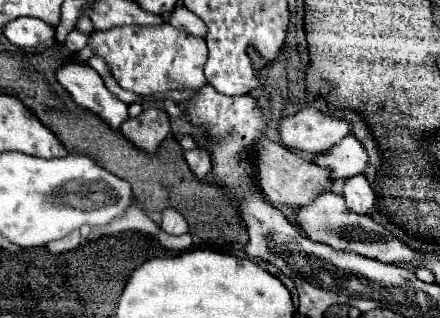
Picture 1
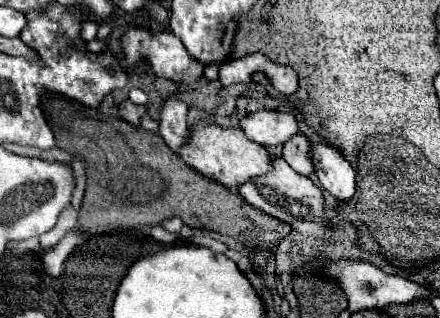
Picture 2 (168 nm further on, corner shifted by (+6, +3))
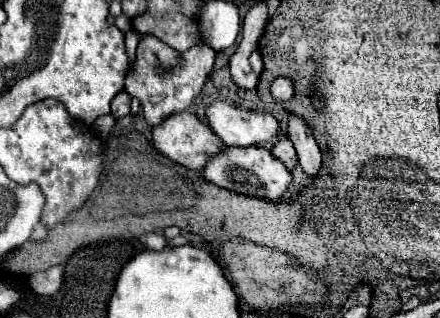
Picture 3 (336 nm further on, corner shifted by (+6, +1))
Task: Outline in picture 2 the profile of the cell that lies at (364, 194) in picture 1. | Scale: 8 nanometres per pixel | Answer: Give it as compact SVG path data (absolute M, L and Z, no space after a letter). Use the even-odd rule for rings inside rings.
M315 143L315 145L313 145L313 163L317 165L317 177L319 177L319 181L321 181L321 187L323 187L325 191L329 191L335 199L339 199L339 201L349 201L349 199L355 195L355 171L353 171L353 167L349 165L349 161L347 161L335 147Z

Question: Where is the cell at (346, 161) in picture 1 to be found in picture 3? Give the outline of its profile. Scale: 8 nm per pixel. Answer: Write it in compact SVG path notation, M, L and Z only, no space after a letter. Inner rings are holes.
M283 137L283 139L279 139L275 145L273 145L273 149L271 149L271 155L273 157L277 157L289 171L293 171L293 167L297 165L297 155L295 155L295 147L293 147L293 143L287 139L287 137Z

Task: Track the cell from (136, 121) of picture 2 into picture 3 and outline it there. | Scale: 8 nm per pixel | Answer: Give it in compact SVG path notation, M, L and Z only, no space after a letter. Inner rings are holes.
M127 91L117 93L117 97L113 97L113 101L111 101L111 115L113 115L115 119L129 115L129 105L131 105L129 93L127 93Z

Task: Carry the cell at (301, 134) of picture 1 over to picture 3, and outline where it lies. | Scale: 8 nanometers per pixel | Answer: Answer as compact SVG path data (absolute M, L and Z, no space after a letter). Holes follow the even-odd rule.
M219 99L205 107L205 123L225 145L235 147L263 145L279 133L279 123L273 115L237 109Z

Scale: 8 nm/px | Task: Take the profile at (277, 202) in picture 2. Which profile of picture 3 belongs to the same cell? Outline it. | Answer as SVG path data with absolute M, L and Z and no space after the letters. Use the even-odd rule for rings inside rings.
M249 145L249 147L225 147L223 151L219 151L217 155L213 155L211 159L207 159L201 177L207 179L209 183L229 189L229 191L237 191L243 195L259 195L263 199L283 199L283 195L289 189L291 183L291 173L285 169L285 165L279 159L273 159L273 155L269 155L269 149L261 147L261 145Z

